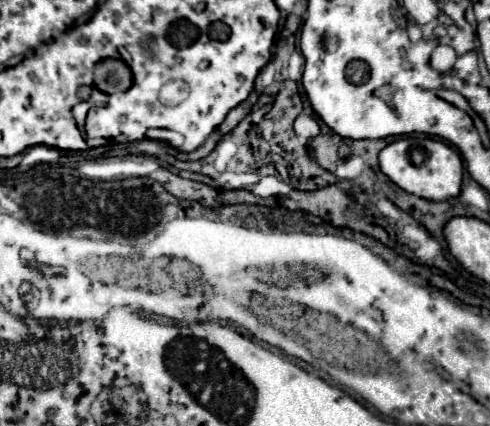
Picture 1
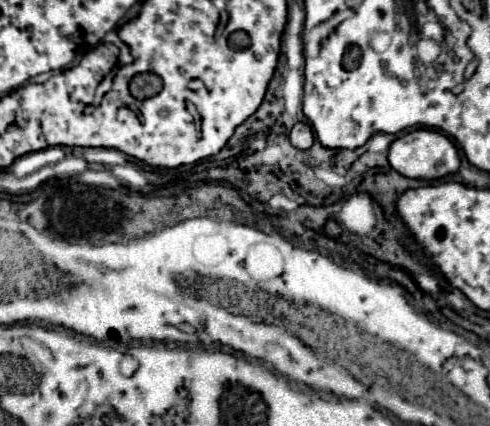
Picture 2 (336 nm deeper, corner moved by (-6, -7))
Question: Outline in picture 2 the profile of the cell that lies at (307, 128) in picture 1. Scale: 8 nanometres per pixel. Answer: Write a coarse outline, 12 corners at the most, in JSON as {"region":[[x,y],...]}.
{"region":[[306,122],[294,124],[290,142],[298,150],[314,144],[312,128]]}

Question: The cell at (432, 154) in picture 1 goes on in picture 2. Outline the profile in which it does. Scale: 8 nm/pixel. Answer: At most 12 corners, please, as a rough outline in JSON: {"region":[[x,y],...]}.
{"region":[[436,130],[396,138],[390,166],[418,180],[456,174],[456,146]]}

